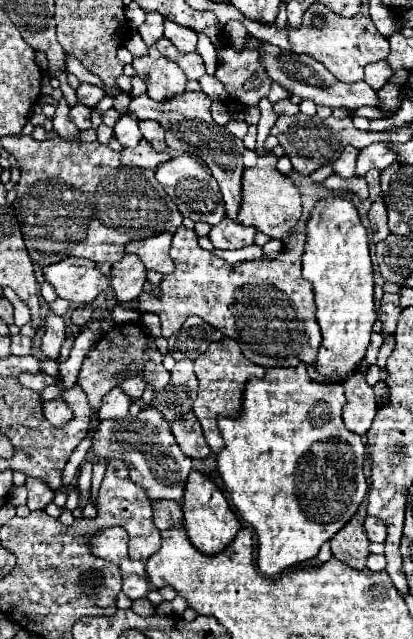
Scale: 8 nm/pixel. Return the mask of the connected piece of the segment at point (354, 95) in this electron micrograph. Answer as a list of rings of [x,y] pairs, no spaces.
[[[261,42],[259,46],[261,52],[261,64],[265,66],[267,76],[283,86],[291,96],[299,96],[301,100],[313,100],[317,106],[327,106],[327,108],[337,108],[343,106],[347,110],[355,110],[359,106],[377,106],[379,98],[377,92],[365,84],[365,82],[355,82],[355,84],[345,84],[339,82],[321,62],[315,58],[309,58],[307,54],[295,54],[291,50],[283,50],[279,46],[273,46],[271,42]]]

